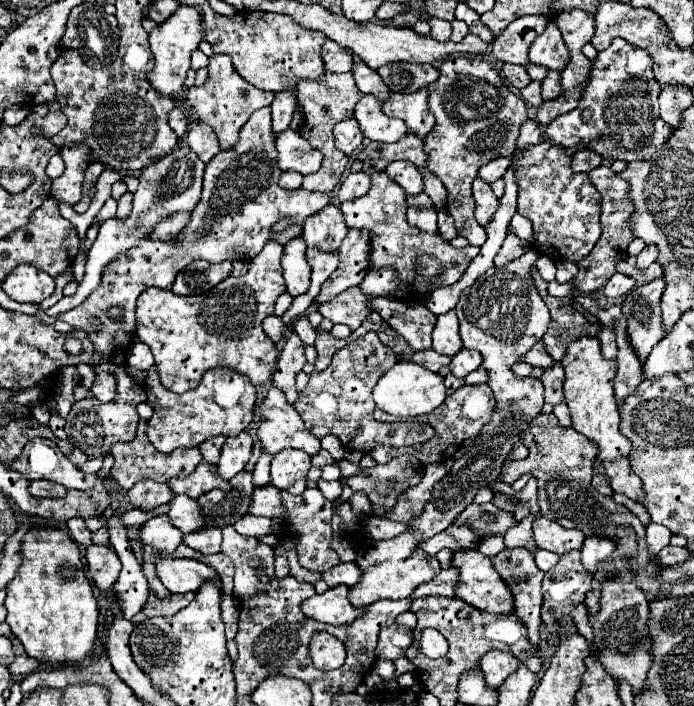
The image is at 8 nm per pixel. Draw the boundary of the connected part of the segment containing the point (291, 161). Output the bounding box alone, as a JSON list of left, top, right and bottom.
[277,128,321,176]

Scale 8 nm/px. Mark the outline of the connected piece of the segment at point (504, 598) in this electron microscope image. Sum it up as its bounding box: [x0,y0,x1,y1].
[451,550,513,614]

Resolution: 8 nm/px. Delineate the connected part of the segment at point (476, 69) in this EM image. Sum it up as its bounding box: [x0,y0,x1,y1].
[425,58,527,246]

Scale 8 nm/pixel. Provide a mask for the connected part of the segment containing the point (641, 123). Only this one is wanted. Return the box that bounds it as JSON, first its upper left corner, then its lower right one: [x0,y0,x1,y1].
[545,38,671,160]

